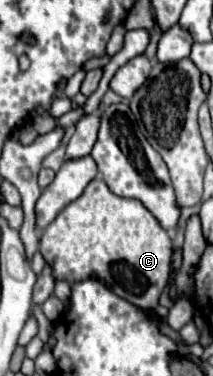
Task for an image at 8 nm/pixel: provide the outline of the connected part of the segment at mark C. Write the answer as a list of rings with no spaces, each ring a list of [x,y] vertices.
[[[94,178],[84,194],[70,202],[44,230],[40,236],[40,252],[52,266],[54,278],[70,284],[96,278],[118,296],[146,310],[158,306],[158,298],[170,278],[172,242],[168,232],[140,200],[112,194],[102,178]]]

